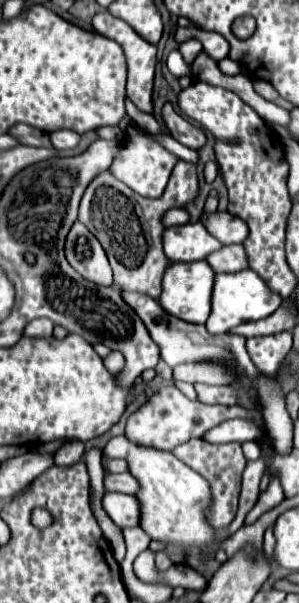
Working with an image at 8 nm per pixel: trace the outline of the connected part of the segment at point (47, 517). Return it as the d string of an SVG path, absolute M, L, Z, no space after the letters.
M37 508L32 512L31 521L38 529L44 529L52 523L52 516L48 510Z

